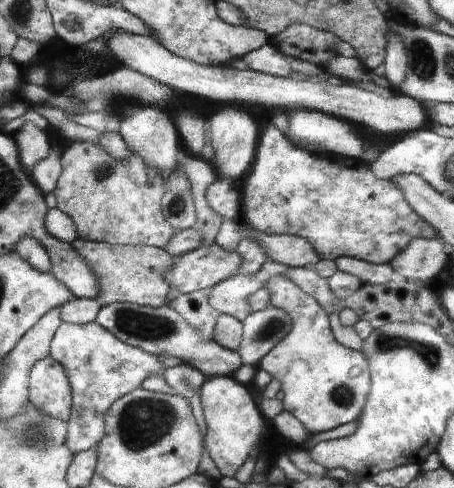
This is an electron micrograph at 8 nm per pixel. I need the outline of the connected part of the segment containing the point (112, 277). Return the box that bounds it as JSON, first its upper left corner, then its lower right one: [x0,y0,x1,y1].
[72,238,181,307]

